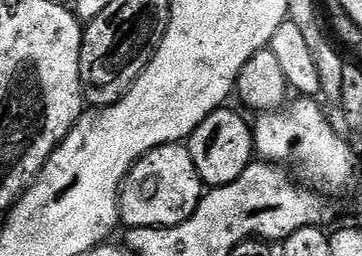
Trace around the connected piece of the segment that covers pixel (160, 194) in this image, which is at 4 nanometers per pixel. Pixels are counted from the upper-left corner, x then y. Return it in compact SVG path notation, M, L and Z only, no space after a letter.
M174 144L160 146L144 154L127 172L121 181L121 193L117 195L117 217L120 225L125 228L135 226L178 226L183 224L197 211L203 197L203 183L195 168L195 160L191 160L188 145Z

